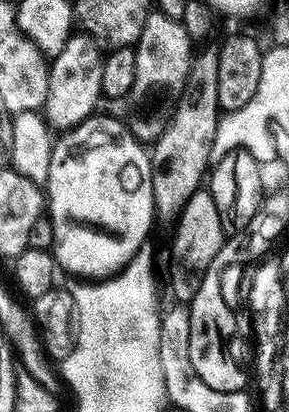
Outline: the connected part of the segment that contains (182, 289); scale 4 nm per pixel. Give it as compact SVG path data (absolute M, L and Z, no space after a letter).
M197 188L191 194L181 209L175 228L177 237L173 245L173 273L177 279L173 283L173 291L178 302L188 303L199 291L204 273L227 240L225 228L219 219L219 207L215 207L215 199L209 194L208 188Z

